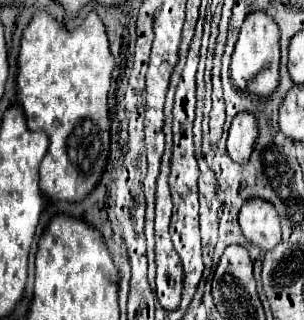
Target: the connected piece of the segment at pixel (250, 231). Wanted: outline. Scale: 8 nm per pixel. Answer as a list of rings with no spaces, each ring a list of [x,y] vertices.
[[[261,197],[245,199],[239,211],[239,225],[245,237],[261,247],[261,251],[273,249],[281,239],[281,223],[277,209],[271,201]]]

